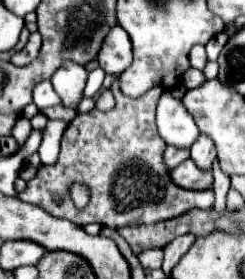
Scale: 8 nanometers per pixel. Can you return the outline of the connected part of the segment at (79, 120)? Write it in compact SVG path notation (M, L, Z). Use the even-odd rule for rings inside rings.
M114 74L110 90L116 98L116 106L110 112L92 110L88 114L76 114L62 136L56 164L40 166L18 198L78 226L86 226L90 222L110 228L156 224L160 220L182 216L194 208L210 210L214 206L214 192L192 192L178 188L170 180L170 172L162 162L166 144L156 132L154 116L158 96L162 96L164 88L150 88L146 96L138 96L138 100L134 100L130 96L122 96L120 74ZM72 182L84 182L90 186L92 198L84 210L76 210L68 200L68 186Z

